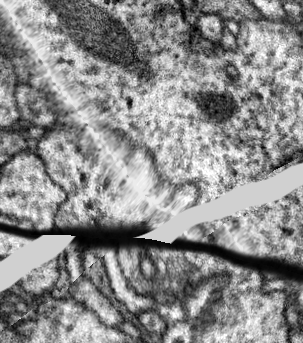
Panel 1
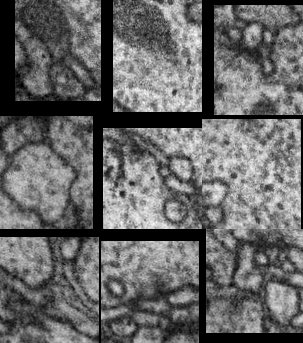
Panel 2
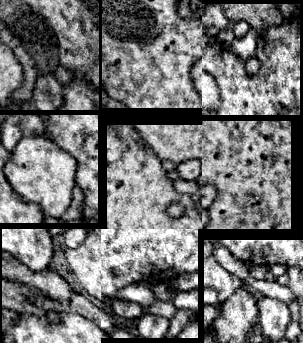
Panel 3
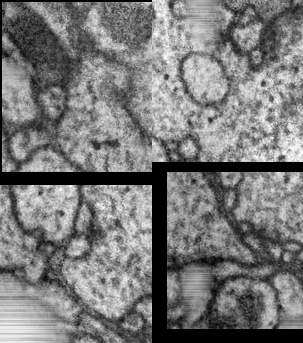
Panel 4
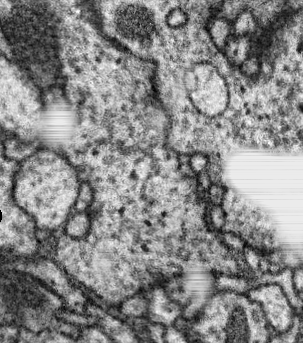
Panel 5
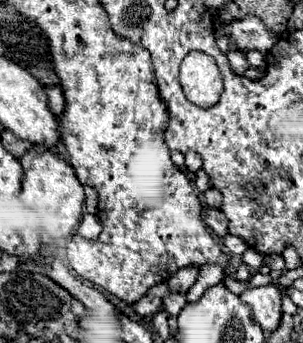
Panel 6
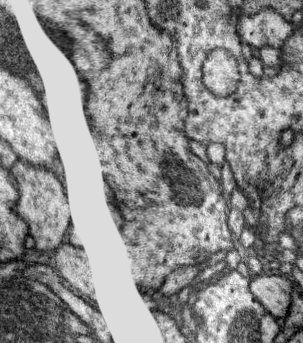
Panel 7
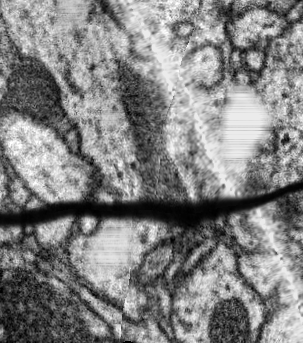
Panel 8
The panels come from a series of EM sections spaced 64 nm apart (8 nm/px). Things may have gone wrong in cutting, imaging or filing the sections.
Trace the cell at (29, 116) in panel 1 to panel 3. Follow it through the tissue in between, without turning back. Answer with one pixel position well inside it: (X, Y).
(48, 95)

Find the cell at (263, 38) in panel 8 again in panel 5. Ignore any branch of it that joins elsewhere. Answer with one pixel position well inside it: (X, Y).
(245, 24)

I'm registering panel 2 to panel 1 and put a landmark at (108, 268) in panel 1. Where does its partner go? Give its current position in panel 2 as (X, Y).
(76, 289)

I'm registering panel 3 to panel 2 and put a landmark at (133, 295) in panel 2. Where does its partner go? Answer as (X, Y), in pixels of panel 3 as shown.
(132, 281)

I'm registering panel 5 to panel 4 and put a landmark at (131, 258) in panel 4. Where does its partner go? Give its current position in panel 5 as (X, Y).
(127, 243)

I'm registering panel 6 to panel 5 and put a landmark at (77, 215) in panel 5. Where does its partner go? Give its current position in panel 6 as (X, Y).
(84, 219)

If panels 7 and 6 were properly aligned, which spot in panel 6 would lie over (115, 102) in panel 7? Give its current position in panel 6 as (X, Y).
(99, 114)

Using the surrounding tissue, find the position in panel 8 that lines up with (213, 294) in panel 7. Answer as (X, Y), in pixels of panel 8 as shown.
(193, 286)

